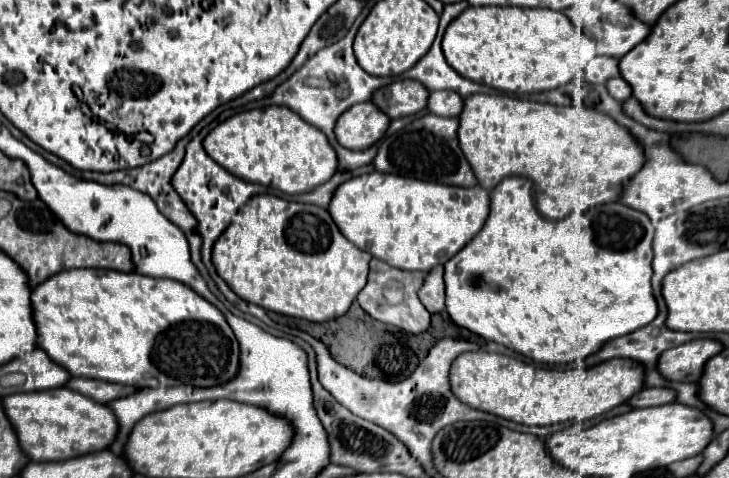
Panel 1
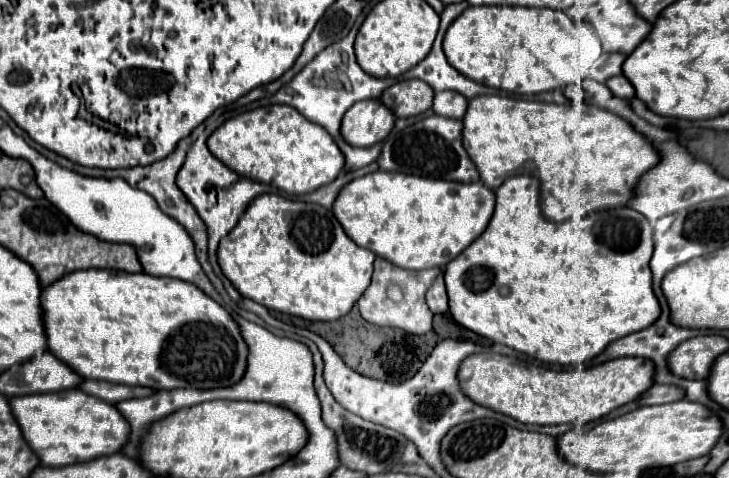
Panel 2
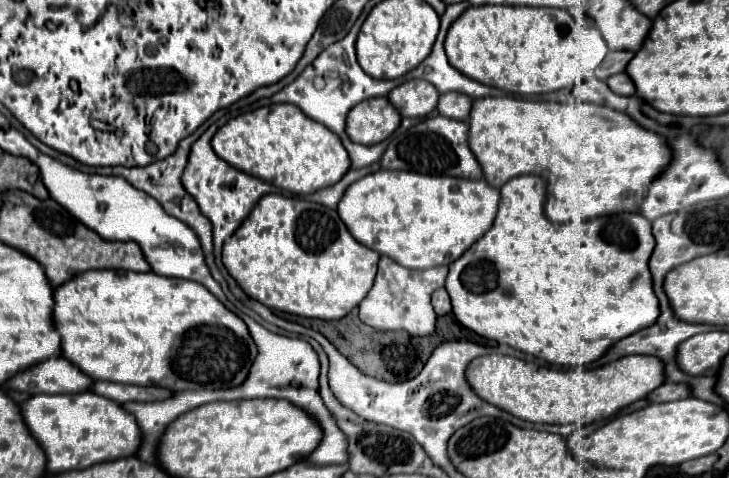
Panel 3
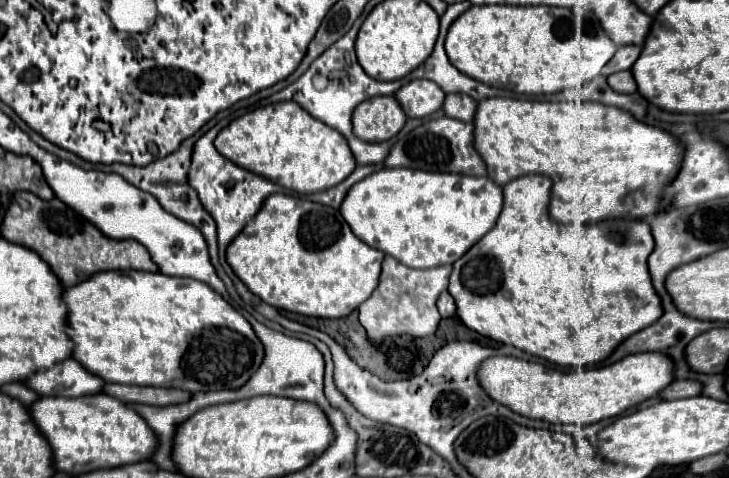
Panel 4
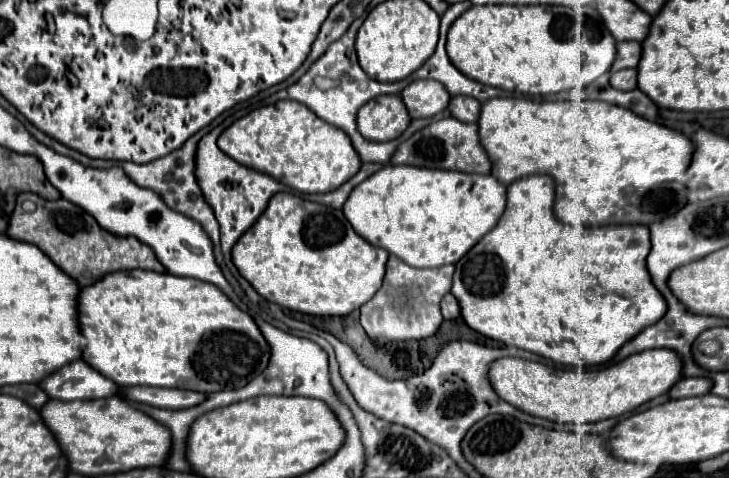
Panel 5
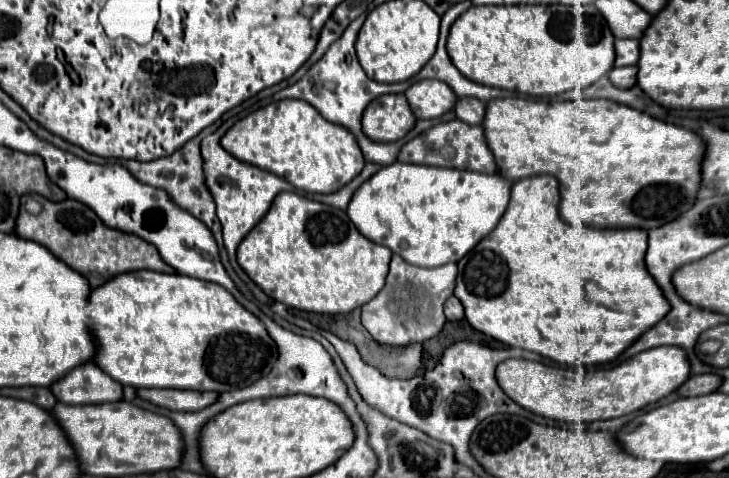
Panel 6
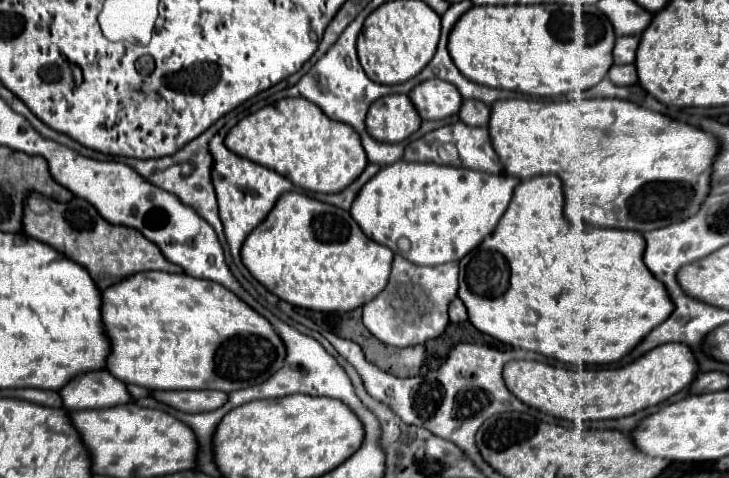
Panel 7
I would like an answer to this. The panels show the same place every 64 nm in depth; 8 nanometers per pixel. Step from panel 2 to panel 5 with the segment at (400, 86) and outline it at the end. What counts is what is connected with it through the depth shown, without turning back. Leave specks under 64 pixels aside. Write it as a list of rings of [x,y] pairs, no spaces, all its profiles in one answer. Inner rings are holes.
[[[414,80],[400,92],[400,98],[410,118],[430,118],[450,102],[450,94],[436,80]]]

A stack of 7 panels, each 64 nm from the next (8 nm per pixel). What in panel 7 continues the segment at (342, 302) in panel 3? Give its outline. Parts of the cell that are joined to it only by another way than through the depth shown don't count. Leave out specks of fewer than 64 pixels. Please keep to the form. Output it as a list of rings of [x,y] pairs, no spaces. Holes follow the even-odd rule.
[[[286,192],[240,250],[242,264],[274,296],[318,312],[350,312],[388,284],[392,250],[370,240],[346,210]]]

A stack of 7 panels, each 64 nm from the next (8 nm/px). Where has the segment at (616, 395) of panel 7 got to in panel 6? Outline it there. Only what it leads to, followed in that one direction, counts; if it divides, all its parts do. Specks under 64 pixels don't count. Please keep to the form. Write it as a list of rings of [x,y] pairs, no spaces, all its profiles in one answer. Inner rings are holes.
[[[652,348],[648,352],[640,352],[634,358],[626,360],[624,364],[618,364],[614,368],[608,370],[584,370],[584,368],[552,368],[546,366],[542,362],[530,362],[530,360],[504,360],[496,366],[496,380],[500,380],[500,388],[504,388],[504,394],[508,394],[508,398],[512,398],[516,404],[520,404],[522,408],[552,418],[552,420],[560,420],[560,422],[594,422],[594,420],[610,420],[610,418],[618,418],[630,412],[636,412],[644,406],[648,406],[650,402],[656,402],[664,396],[668,396],[670,392],[674,392],[676,388],[680,388],[686,378],[690,376],[690,364],[686,358],[686,352],[682,352],[682,348]]]

